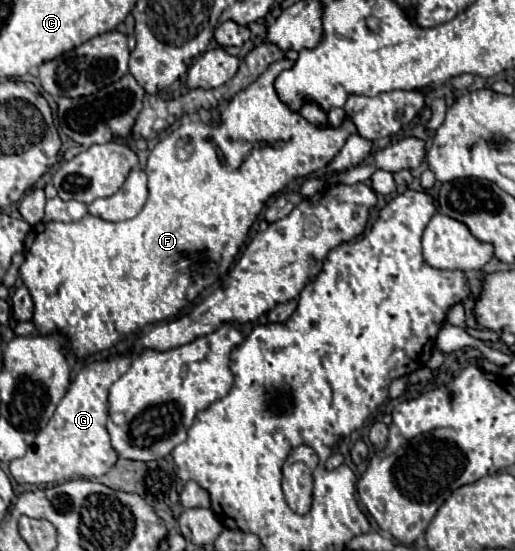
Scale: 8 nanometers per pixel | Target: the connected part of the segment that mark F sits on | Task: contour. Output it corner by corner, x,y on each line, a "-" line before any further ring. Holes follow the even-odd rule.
287,58
273,62
253,84
249,84
249,88
229,100
217,126
203,130
203,122
183,122
159,140
151,150
145,168
149,176
149,198
135,218
125,222
107,222
87,214
79,222
41,222
31,228
25,238
25,262
21,264
19,274
33,296
33,322
41,334
57,330
63,332
69,338
71,352
85,358
93,352
111,348
121,340
121,334
131,334
145,324
175,316
207,286
227,274
265,202
275,192
283,190
293,178
303,178
324,169
347,138
357,134
357,128
353,128
353,122
347,116
339,128
317,128
281,102
273,82
281,70
291,66
293,60
-
225,138
253,144
251,152
235,170
229,170
229,164
221,164
215,156
215,140

